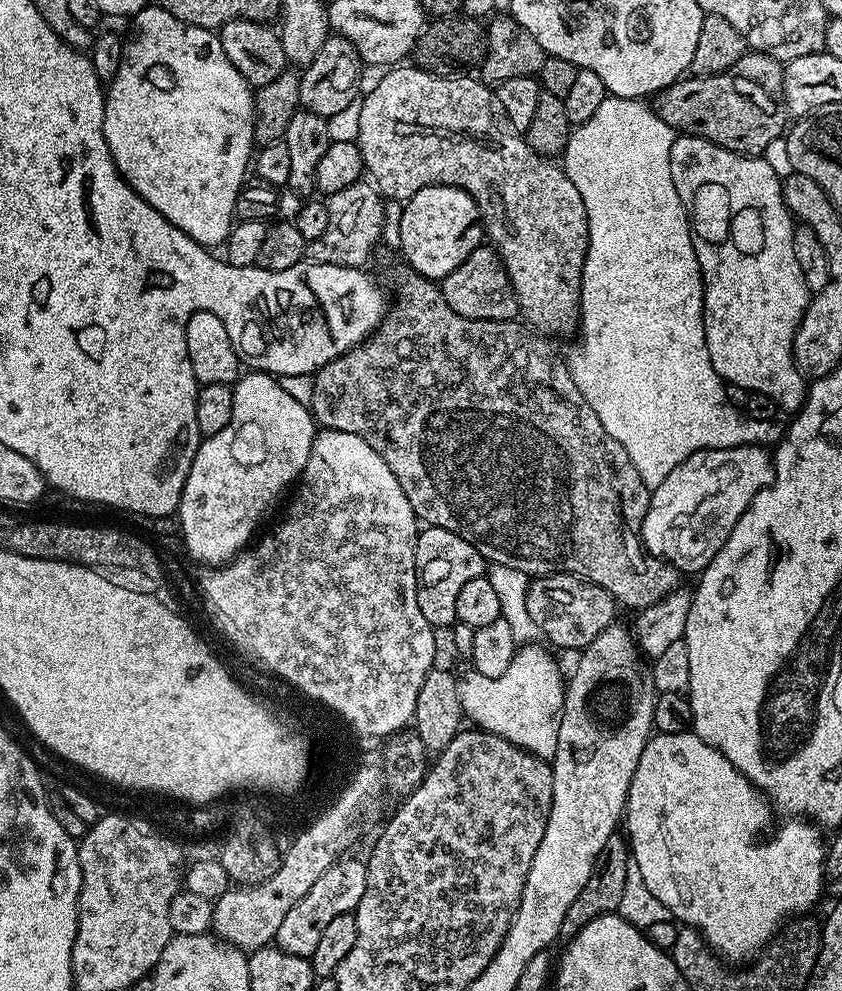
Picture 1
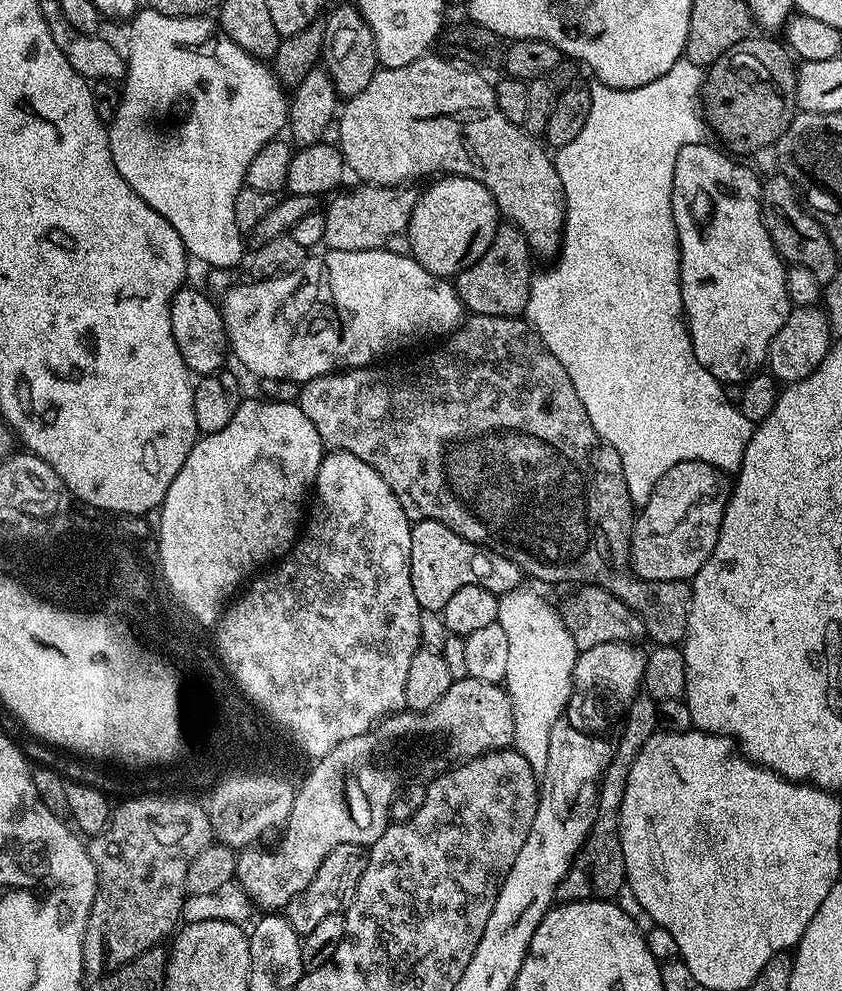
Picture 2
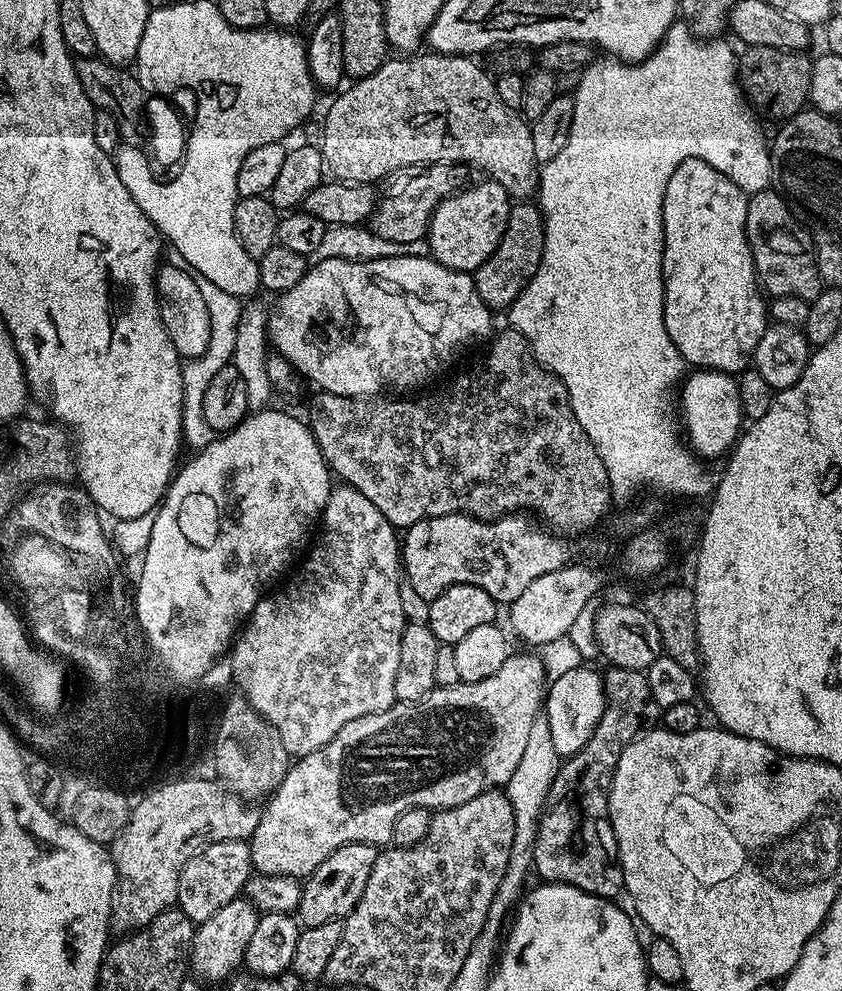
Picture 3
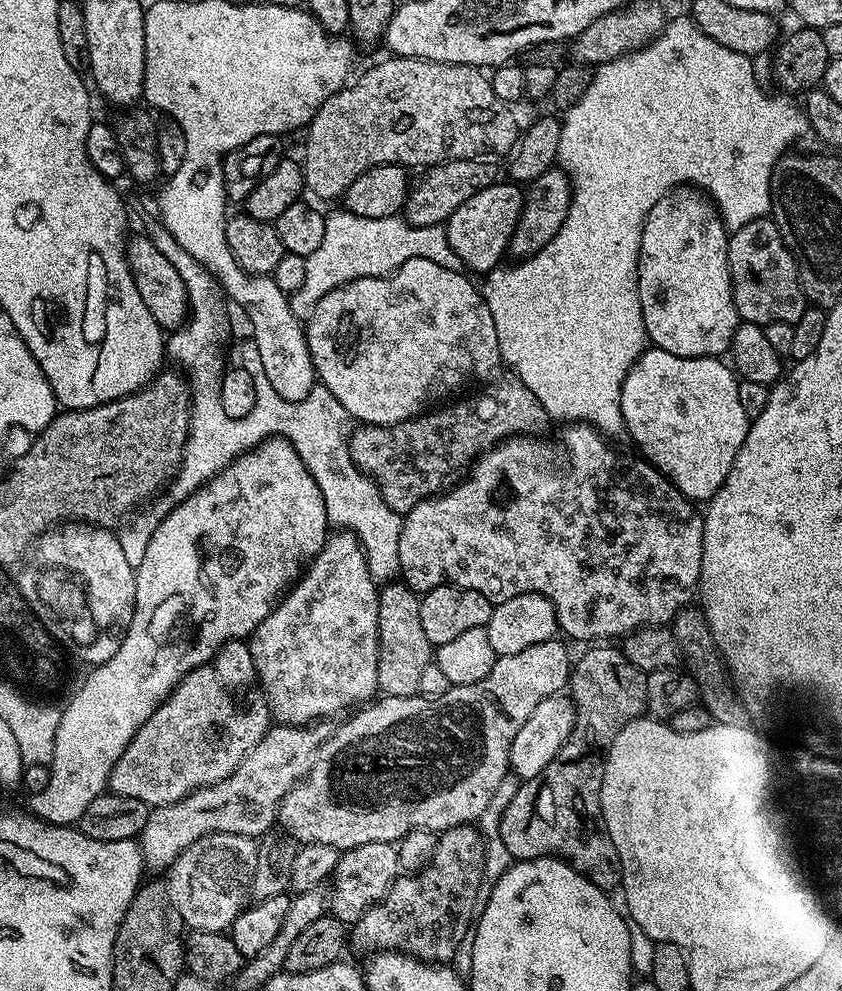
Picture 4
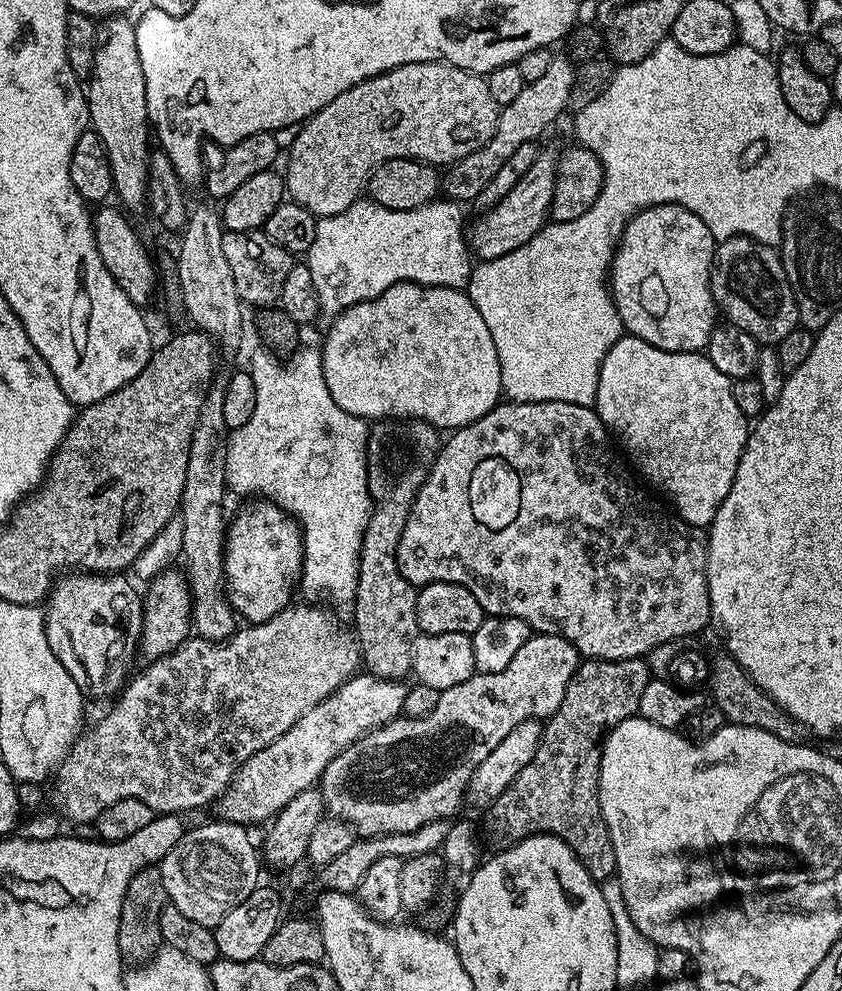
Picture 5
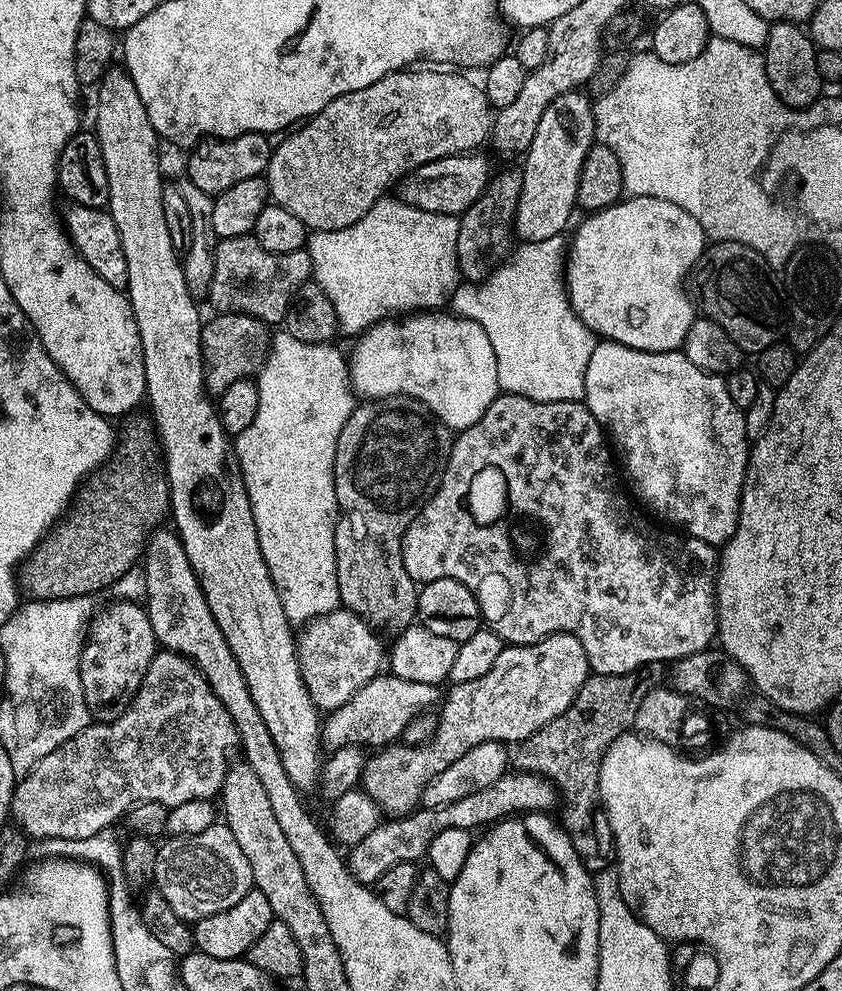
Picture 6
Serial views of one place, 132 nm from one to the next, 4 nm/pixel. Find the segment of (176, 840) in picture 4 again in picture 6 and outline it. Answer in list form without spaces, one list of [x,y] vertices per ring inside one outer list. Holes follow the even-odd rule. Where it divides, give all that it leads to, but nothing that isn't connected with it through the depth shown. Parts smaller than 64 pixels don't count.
[[[391,674],[375,676],[370,682],[366,682],[366,686],[362,686],[362,690],[358,690],[358,694],[354,694],[350,698],[350,702],[331,709],[331,711],[327,713],[326,719],[322,724],[323,743],[332,750],[344,747],[347,744],[359,744],[361,746],[368,744],[380,744],[376,746],[391,745],[393,742],[399,741],[396,739],[398,739],[400,735],[404,736],[405,733],[407,733],[408,727],[410,727],[417,718],[424,716],[423,712],[432,704],[431,698],[428,697],[431,692],[434,692],[434,688],[433,685],[430,684],[406,682]]]

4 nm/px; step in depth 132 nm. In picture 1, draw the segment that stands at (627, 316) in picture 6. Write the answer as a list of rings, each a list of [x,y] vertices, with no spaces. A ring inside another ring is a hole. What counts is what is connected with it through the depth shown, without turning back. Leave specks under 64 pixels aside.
[[[677,135],[672,143],[672,157],[670,158],[670,170],[672,171],[672,187],[679,207],[686,213],[686,224],[692,227],[690,235],[690,247],[700,263],[700,273],[704,276],[704,329],[706,330],[706,350],[710,350],[710,362],[716,373],[729,385],[737,384],[744,388],[745,393],[761,392],[766,394],[776,403],[781,413],[795,414],[800,411],[806,395],[806,380],[801,376],[798,366],[792,357],[792,343],[794,334],[800,329],[800,323],[804,317],[804,311],[808,308],[810,293],[806,282],[802,278],[802,266],[798,266],[798,258],[794,258],[794,217],[788,211],[784,195],[782,194],[782,176],[776,173],[774,165],[768,158],[758,156],[739,156],[736,152],[726,150],[722,146],[714,146],[714,142],[706,142],[697,136]]]

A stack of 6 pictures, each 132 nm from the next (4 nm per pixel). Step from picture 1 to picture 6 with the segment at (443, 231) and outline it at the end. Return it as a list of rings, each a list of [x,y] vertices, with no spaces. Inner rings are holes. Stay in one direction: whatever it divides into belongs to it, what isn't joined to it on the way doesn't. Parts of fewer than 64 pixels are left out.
[[[583,91],[563,92],[561,96],[554,98],[554,102],[550,102],[550,106],[546,106],[546,114],[542,114],[542,122],[538,122],[538,130],[526,150],[525,156],[528,157],[522,168],[524,185],[514,213],[521,241],[533,244],[555,240],[568,223],[573,223],[572,211],[577,211],[578,208],[576,195],[582,166],[595,140],[594,104]]]

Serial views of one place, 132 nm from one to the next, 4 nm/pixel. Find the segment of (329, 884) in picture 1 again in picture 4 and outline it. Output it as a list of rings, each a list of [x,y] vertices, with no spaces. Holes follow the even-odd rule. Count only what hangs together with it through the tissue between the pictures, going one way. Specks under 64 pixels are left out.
[[[366,842],[357,848],[343,849],[338,858],[338,866],[334,866],[330,877],[330,914],[345,926],[355,924],[370,906],[383,900],[401,872],[395,843]]]

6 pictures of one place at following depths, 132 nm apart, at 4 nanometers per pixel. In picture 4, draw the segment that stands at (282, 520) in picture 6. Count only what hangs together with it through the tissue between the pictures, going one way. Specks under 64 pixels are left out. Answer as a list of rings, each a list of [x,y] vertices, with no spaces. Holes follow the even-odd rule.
[[[251,338],[245,339],[245,344],[240,348],[239,367],[254,378],[254,410],[246,414],[246,418],[232,418],[232,424],[236,424],[236,436],[248,436],[248,444],[256,448],[264,440],[270,440],[274,436],[283,436],[291,442],[294,450],[298,450],[298,458],[306,466],[306,470],[318,484],[318,490],[322,490],[322,498],[326,506],[326,518],[329,525],[336,530],[347,530],[360,540],[364,548],[364,556],[368,559],[368,569],[372,572],[373,580],[377,582],[392,582],[400,576],[400,563],[398,562],[398,538],[402,534],[404,525],[401,513],[390,510],[378,490],[378,486],[363,472],[354,462],[350,454],[348,437],[350,435],[350,417],[347,410],[326,390],[326,386],[317,382],[308,394],[301,400],[287,400],[266,382],[266,370],[262,370],[262,358],[258,354],[258,346]]]

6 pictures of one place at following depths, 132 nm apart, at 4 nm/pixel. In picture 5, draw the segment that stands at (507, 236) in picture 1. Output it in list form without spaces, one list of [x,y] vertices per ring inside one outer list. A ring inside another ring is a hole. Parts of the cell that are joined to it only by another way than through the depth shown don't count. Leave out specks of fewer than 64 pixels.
[[[437,62],[435,64],[403,64],[389,72],[383,72],[381,76],[376,76],[372,80],[364,80],[358,86],[346,90],[346,94],[338,94],[334,102],[327,104],[322,110],[318,110],[313,116],[309,116],[306,123],[299,129],[300,132],[292,140],[292,149],[288,152],[288,172],[283,173],[286,192],[295,203],[301,204],[306,210],[310,210],[316,217],[333,216],[342,214],[346,206],[350,206],[354,201],[361,199],[368,183],[368,177],[378,165],[387,160],[419,160],[425,164],[433,166],[451,166],[457,160],[466,158],[474,150],[481,148],[486,142],[490,142],[498,131],[498,105],[494,98],[490,98],[487,79],[483,75],[475,72],[467,72],[461,68],[455,68],[452,64]]]

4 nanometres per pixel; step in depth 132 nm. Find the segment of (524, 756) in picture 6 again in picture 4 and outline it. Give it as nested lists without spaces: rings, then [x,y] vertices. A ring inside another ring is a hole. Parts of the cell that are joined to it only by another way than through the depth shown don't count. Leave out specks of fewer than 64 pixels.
[[[592,646],[589,652],[584,652],[580,656],[580,661],[573,663],[570,668],[570,699],[572,705],[576,708],[576,717],[574,718],[574,726],[570,730],[570,734],[566,738],[566,742],[562,742],[562,746],[558,750],[558,754],[554,754],[552,761],[546,766],[543,776],[535,776],[529,780],[523,781],[517,787],[514,798],[506,806],[504,815],[500,818],[500,837],[502,842],[506,842],[506,850],[510,850],[513,861],[517,860],[533,860],[539,856],[554,856],[558,860],[567,860],[573,868],[576,868],[585,876],[590,882],[594,882],[594,886],[611,890],[620,883],[620,859],[616,853],[614,842],[608,833],[604,831],[601,821],[598,819],[600,816],[600,791],[602,790],[602,774],[604,773],[604,758],[608,751],[609,744],[612,739],[623,730],[631,720],[641,719],[645,715],[648,703],[646,702],[646,682],[648,677],[646,672],[634,666],[628,661],[623,651],[619,647],[608,648],[612,646]]]

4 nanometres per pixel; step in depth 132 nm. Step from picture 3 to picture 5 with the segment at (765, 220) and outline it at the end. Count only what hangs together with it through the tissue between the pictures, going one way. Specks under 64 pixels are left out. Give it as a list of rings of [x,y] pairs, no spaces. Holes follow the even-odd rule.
[[[731,236],[729,240],[721,240],[716,245],[716,253],[712,259],[710,270],[710,290],[719,315],[724,316],[731,327],[742,330],[753,336],[764,346],[775,346],[786,334],[790,334],[800,322],[798,306],[792,293],[790,282],[786,278],[784,264],[780,261],[779,251],[775,247],[760,244],[748,236]]]

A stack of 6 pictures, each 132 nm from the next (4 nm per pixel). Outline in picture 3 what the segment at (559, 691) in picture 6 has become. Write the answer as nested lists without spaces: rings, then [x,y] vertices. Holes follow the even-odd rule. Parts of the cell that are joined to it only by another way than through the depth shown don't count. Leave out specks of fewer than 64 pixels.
[[[528,652],[510,654],[498,674],[486,678],[482,682],[458,683],[448,687],[435,687],[421,700],[411,702],[397,702],[382,710],[378,714],[366,714],[362,718],[354,718],[354,722],[346,722],[338,734],[326,746],[314,750],[310,754],[299,757],[289,767],[288,773],[282,778],[282,782],[276,787],[275,792],[267,797],[265,808],[260,812],[260,821],[254,830],[250,841],[252,849],[252,867],[261,876],[294,876],[306,878],[334,850],[338,850],[347,844],[374,844],[384,846],[392,839],[394,822],[404,812],[414,807],[424,807],[429,810],[453,808],[462,806],[462,802],[470,802],[470,798],[478,798],[485,790],[500,790],[507,785],[508,779],[518,770],[518,762],[522,762],[522,754],[526,751],[526,742],[530,739],[530,729],[542,712],[542,705],[546,699],[546,673],[544,664],[539,655]]]

